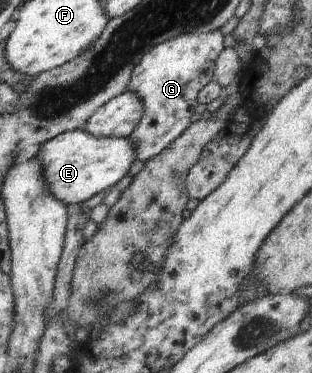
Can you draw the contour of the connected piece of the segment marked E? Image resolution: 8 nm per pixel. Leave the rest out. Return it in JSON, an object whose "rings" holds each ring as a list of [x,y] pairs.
{"rings":[[[81,129],[59,134],[42,143],[34,156],[40,163],[43,179],[48,183],[47,189],[66,206],[81,205],[99,192],[113,188],[128,174],[130,166],[136,160],[128,139],[95,137]]]}

